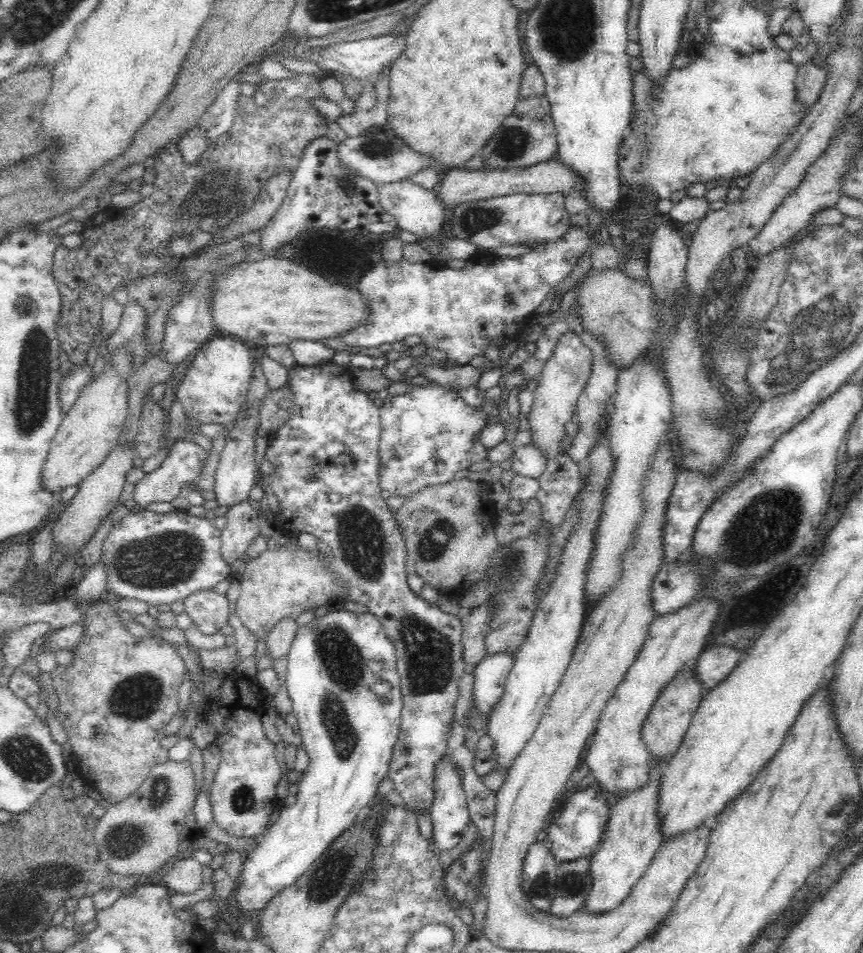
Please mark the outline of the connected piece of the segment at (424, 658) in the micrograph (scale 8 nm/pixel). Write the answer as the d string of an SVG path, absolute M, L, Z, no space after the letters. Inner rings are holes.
M328 362L316 366L294 364L289 370L287 382L291 384L291 389L295 396L293 405L291 406L291 417L284 426L280 426L280 428L273 430L273 432L265 436L264 439L265 457L276 467L276 470L270 476L267 476L267 481L272 487L274 494L280 499L280 508L282 509L278 517L270 520L270 527L274 528L277 534L290 536L292 539L300 532L313 534L318 541L317 548L320 549L320 553L326 557L326 563L328 563L328 565L334 569L334 573L347 584L347 588L349 588L349 598L354 602L360 603L362 606L367 606L367 609L381 620L382 627L386 630L386 635L390 638L395 650L397 673L401 678L401 693L403 694L403 709L401 710L399 737L393 748L393 757L390 761L388 777L394 781L395 790L397 790L398 794L402 796L402 800L404 800L403 804L412 812L416 813L422 812L422 810L429 810L430 804L432 804L432 800L434 800L434 782L436 780L437 762L445 758L446 750L448 749L447 736L454 722L454 710L456 701L458 700L458 684L460 682L460 677L464 674L464 668L466 668L466 663L463 659L464 645L462 645L462 632L464 632L464 626L460 622L459 617L447 614L433 603L427 603L426 600L420 598L420 595L414 595L412 589L408 587L407 576L409 571L405 564L405 541L394 519L393 512L390 512L387 502L381 498L381 487L379 485L378 474L378 446L381 432L381 412L379 407L374 405L374 402L368 397L367 393L354 388L352 370L338 366L336 363ZM330 440L340 440L340 442L346 444L347 454L349 454L351 458L350 470L340 473L336 471L336 469L332 470L332 468L326 468L328 458L324 456L324 448L322 448L322 446L324 446L326 442L330 442Z

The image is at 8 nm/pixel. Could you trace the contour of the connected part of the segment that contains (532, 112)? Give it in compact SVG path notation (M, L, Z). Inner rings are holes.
M545 95L532 96L526 100L517 100L512 114L503 118L490 136L487 145L476 153L482 157L482 169L508 170L526 168L548 161L555 153L558 154L557 130L550 112L550 103Z

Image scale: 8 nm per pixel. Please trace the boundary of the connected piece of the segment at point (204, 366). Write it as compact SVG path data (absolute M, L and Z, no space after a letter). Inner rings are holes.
M214 335L205 345L198 348L194 361L188 366L185 376L176 390L177 399L183 404L189 418L206 424L216 422L216 424L224 426L233 425L234 420L238 418L238 411L246 402L246 392L248 392L250 380L252 380L253 357L251 349L245 345L244 341L237 340L232 335L226 338Z

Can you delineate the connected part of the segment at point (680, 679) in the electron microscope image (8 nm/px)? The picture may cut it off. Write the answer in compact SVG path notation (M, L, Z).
M694 668L680 671L658 695L654 706L642 727L641 741L647 746L647 751L652 761L660 764L668 760L678 749L683 741L684 735L690 726L694 712L698 710L706 690L696 679Z

